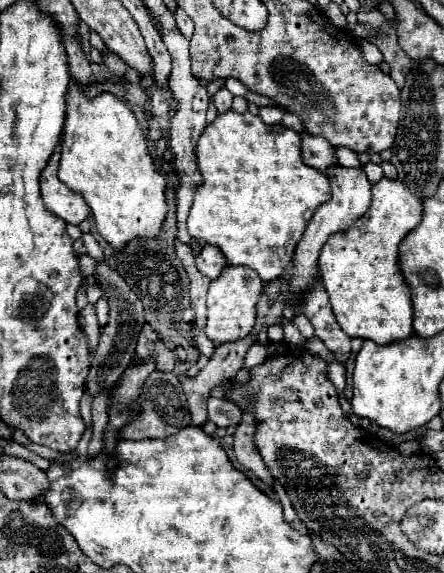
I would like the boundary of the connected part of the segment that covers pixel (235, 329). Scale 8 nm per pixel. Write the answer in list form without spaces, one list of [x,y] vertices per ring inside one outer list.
[[[225,266],[219,278],[209,284],[207,290],[207,326],[205,332],[215,346],[245,338],[255,326],[255,306],[263,294],[263,280],[245,266]]]

